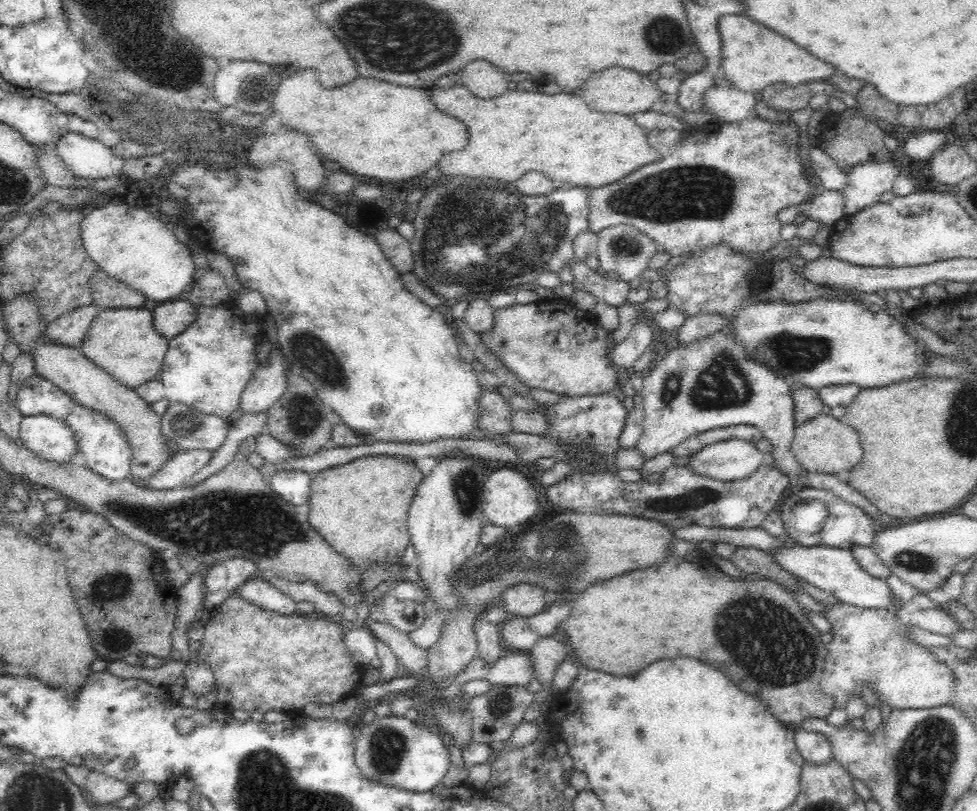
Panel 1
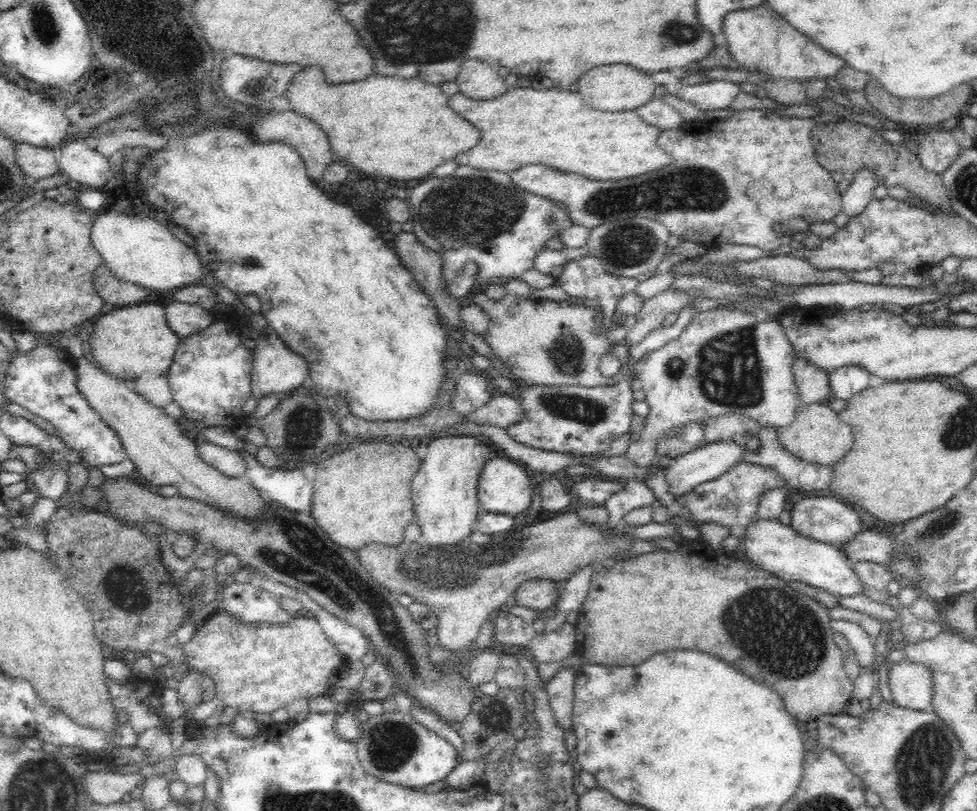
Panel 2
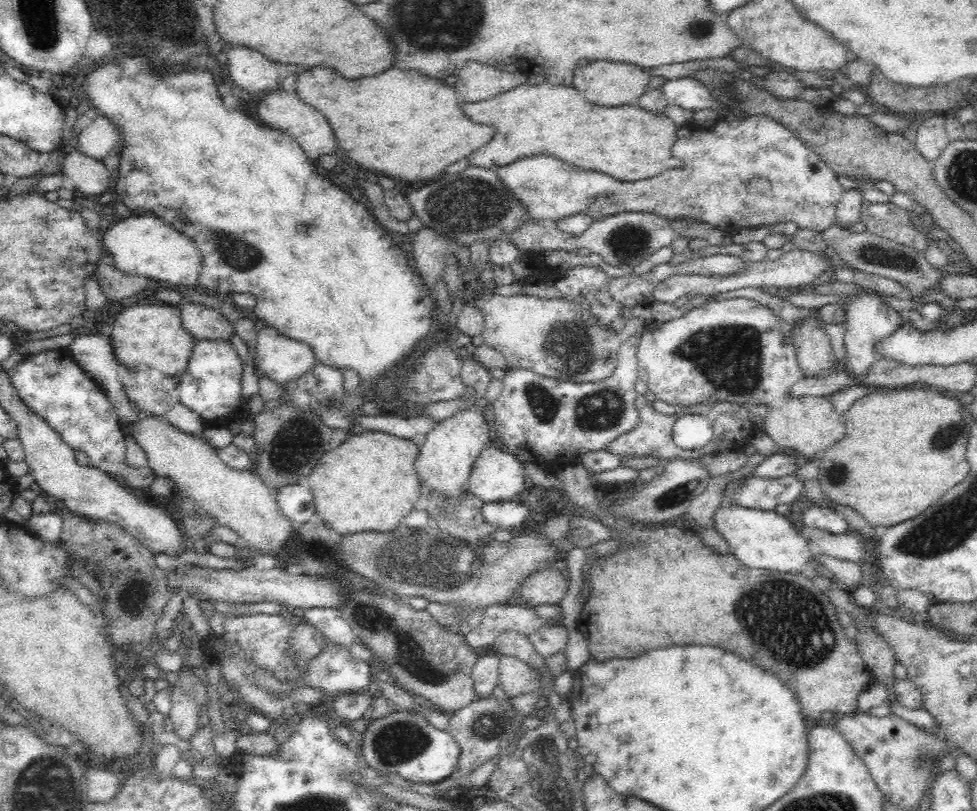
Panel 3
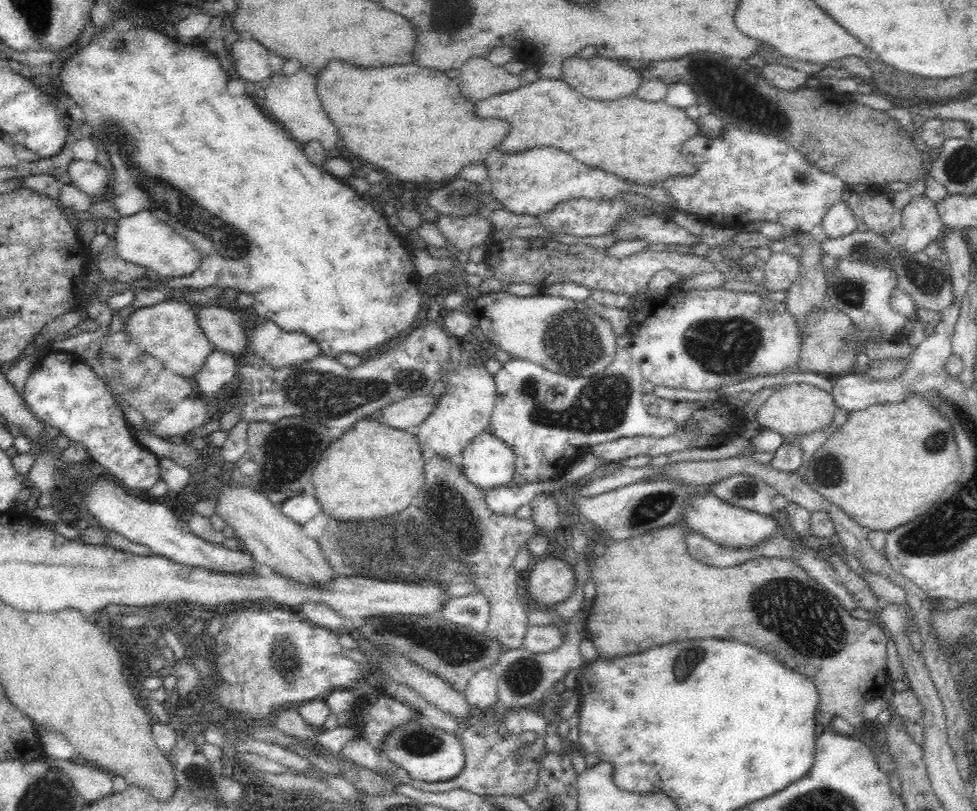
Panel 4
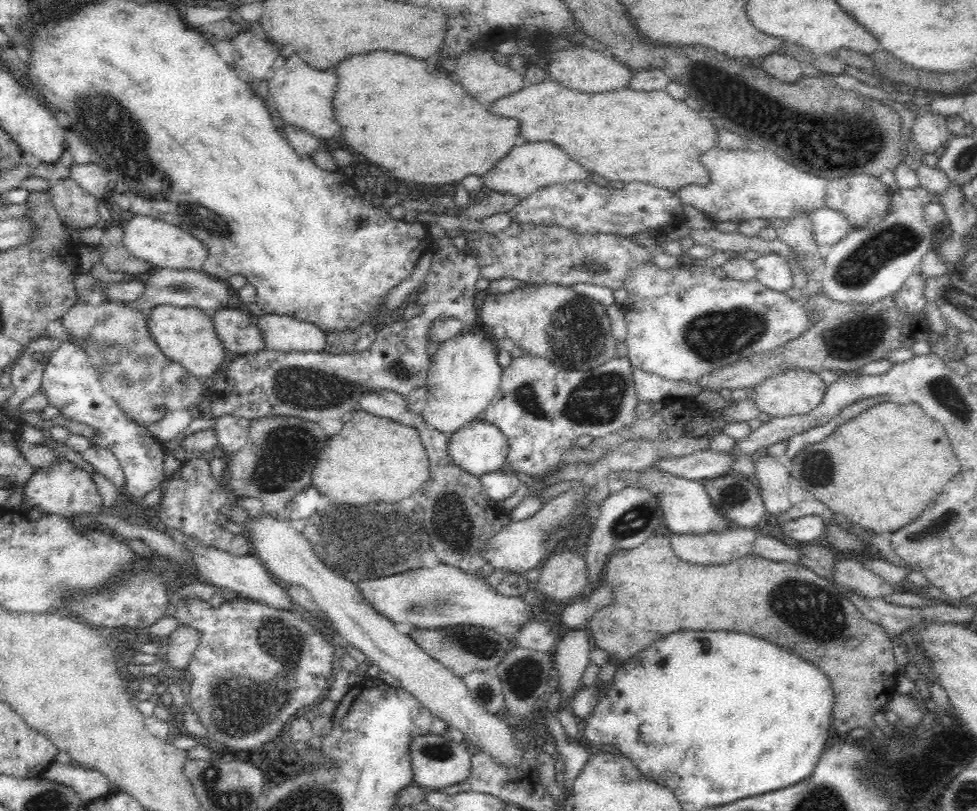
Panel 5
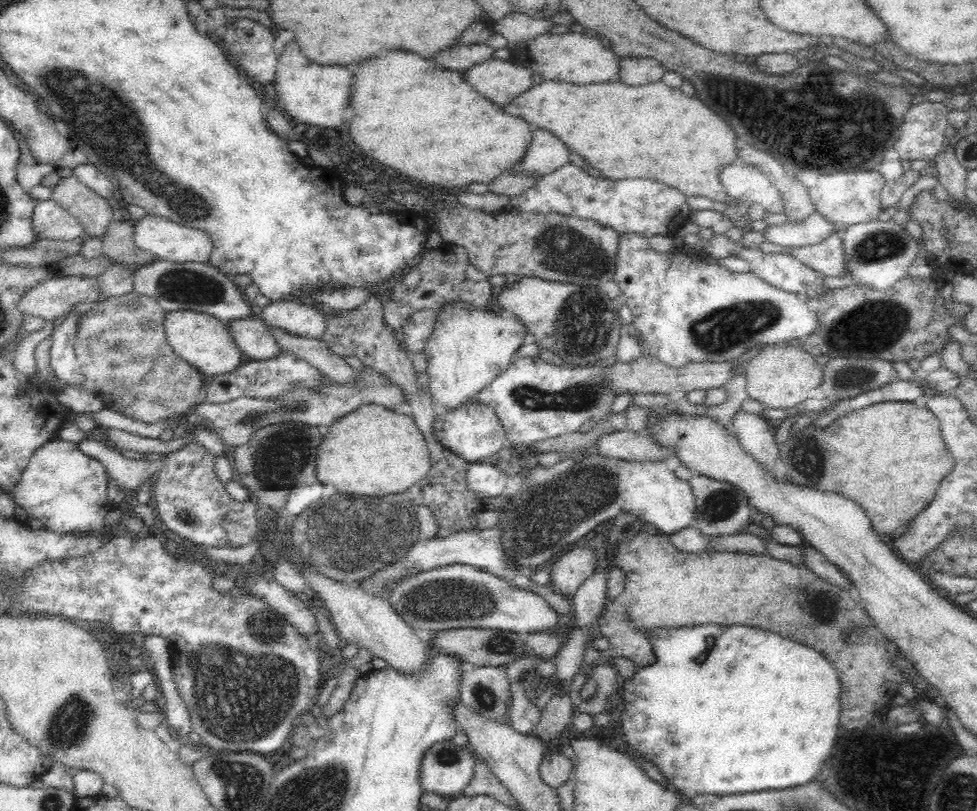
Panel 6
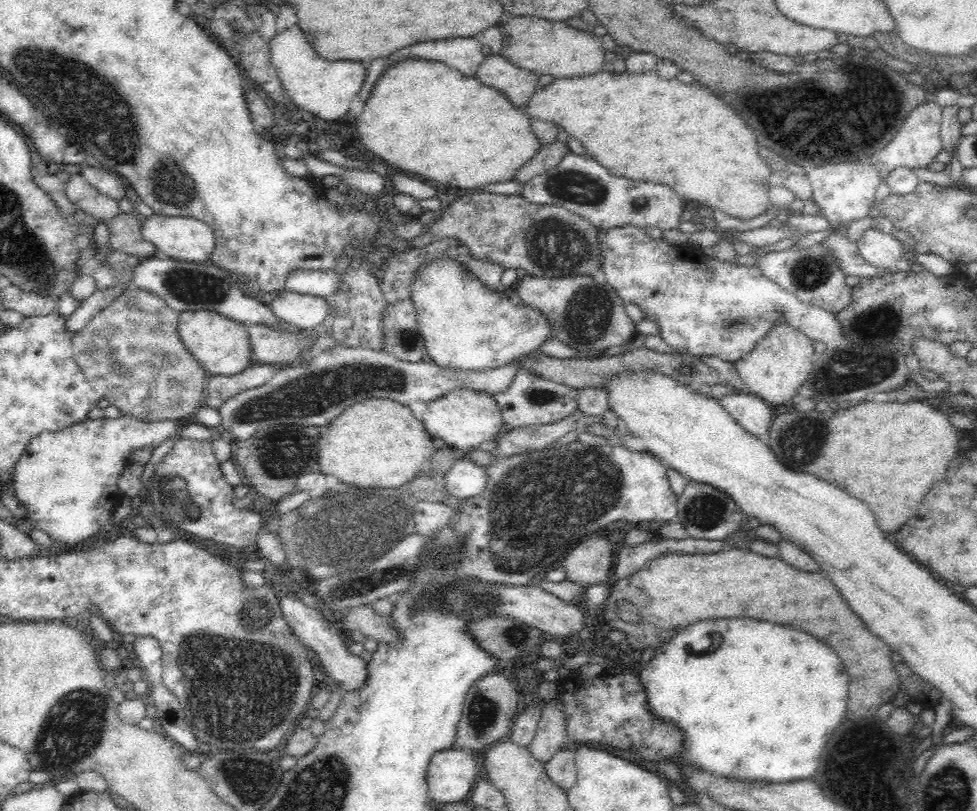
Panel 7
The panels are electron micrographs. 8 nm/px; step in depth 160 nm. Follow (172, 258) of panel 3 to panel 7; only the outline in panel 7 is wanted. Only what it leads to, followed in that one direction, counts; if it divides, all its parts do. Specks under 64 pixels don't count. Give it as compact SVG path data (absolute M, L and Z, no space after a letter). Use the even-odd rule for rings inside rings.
M153 214L141 218L140 238L156 250L164 252L164 256L186 262L208 262L215 248L215 232L208 224L194 220L192 217L164 216Z

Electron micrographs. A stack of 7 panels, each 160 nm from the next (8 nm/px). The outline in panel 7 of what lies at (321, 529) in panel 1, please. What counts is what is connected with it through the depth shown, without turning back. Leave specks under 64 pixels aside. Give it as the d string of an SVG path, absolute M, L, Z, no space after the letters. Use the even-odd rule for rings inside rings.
M370 398L346 408L328 426L320 429L320 434L318 474L326 477L325 484L329 484L329 490L336 486L338 480L358 488L398 488L410 483L410 480L424 470L436 449L433 445L435 440L427 434L423 422L412 415L410 408L386 398Z

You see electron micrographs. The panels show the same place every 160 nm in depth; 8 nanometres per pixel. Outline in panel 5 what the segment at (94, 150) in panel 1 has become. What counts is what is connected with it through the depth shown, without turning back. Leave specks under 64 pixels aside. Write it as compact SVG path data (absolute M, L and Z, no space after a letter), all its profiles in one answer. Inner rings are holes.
M74 163L70 169L69 177L98 200L106 199L110 193L112 181L109 178L109 173L96 163Z

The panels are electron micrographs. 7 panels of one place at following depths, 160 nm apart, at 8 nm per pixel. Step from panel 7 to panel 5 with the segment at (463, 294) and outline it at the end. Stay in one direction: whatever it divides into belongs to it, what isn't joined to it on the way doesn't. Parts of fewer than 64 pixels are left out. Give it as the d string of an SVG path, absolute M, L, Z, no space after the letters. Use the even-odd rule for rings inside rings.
M462 332L441 344L431 356L427 376L428 403L421 414L427 428L449 438L468 424L476 422L487 411L496 397L503 371L496 361L497 352L492 338L478 334Z

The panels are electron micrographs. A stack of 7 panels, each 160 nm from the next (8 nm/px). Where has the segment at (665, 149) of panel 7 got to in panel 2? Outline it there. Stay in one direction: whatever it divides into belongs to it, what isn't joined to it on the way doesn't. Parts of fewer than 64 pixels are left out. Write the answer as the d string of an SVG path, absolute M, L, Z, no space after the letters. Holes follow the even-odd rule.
M515 86L494 100L474 99L458 91L449 95L448 107L482 132L478 146L454 158L460 166L472 166L478 170L512 172L526 164L544 164L562 172L578 172L590 180L605 181L632 178L672 162L671 156L658 148L656 144L656 138L661 130L646 124L636 115L635 110L598 112L594 108L588 108L578 93L558 87L550 88L550 90L532 90L532 88Z

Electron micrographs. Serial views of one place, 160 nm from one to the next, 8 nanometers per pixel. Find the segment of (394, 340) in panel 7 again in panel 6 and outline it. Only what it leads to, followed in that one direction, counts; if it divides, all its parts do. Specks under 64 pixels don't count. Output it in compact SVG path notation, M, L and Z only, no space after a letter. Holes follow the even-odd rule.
M432 309L417 310L403 324L403 341L407 352L422 352L426 341L437 327L437 311Z

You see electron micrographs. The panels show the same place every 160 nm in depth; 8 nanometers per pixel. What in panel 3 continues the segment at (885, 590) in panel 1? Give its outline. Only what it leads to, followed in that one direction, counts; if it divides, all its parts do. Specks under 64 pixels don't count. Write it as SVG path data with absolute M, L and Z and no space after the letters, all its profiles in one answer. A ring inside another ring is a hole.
M721 504L714 513L715 529L728 542L729 552L732 553L740 562L755 569L767 571L778 571L780 573L802 573L808 579L817 583L818 578L823 578L826 573L832 586L842 587L834 574L828 570L821 570L817 564L817 556L812 552L813 544L807 536L799 532L786 515L777 514L775 511L756 510L736 505Z

